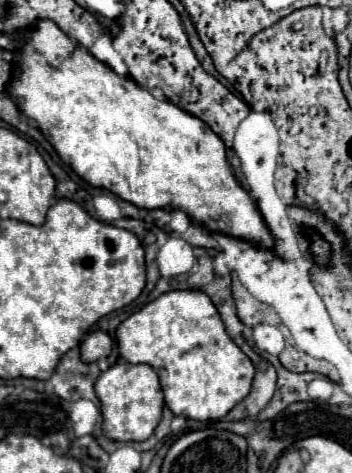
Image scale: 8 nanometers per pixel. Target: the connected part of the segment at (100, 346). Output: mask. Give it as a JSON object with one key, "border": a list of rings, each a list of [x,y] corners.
{"border":[[[93,331],[81,343],[81,359],[85,363],[93,363],[101,357],[107,357],[113,349],[113,341],[105,331]]]}

